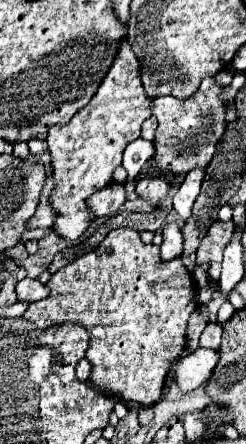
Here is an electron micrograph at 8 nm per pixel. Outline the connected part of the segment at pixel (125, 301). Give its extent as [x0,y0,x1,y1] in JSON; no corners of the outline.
[22,228,198,406]

